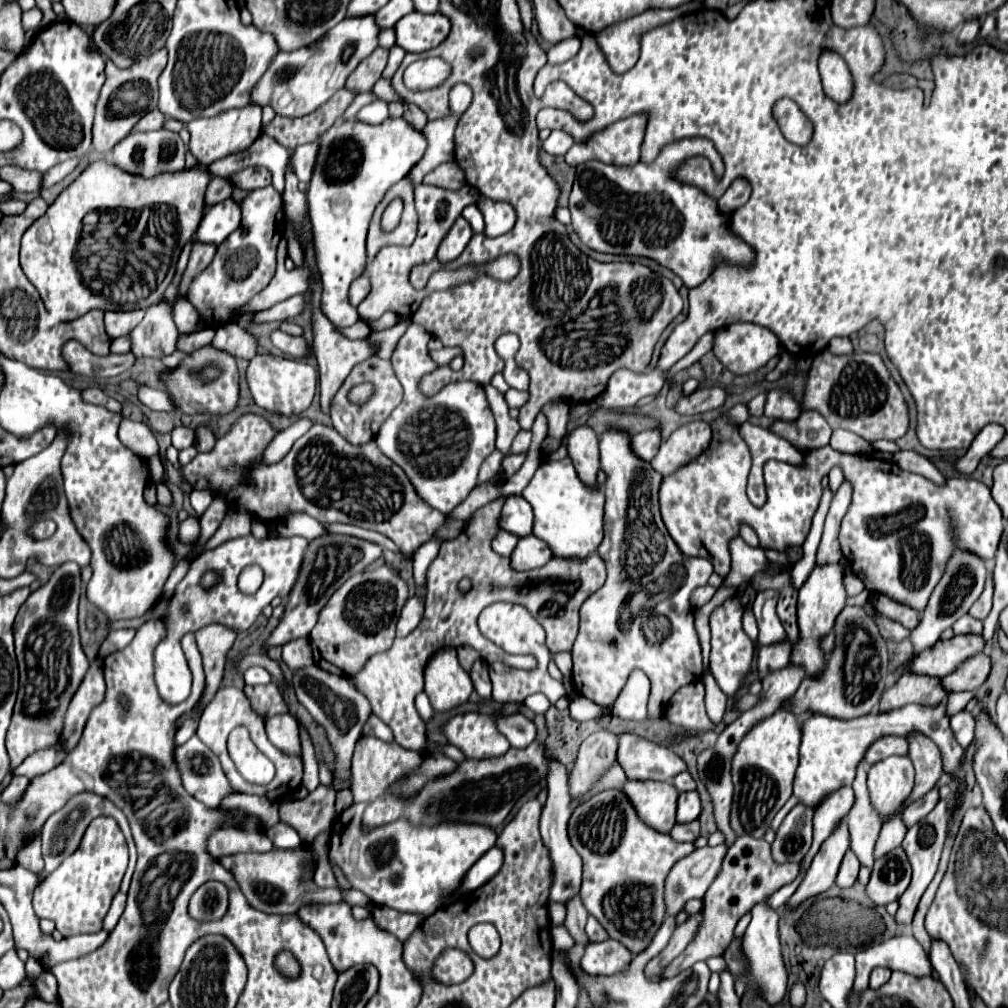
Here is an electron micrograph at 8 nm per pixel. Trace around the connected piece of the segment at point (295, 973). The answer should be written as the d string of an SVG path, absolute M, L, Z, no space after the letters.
M281 951L275 957L275 965L279 965L279 973L287 973L287 977L299 977L301 965L297 963L297 959L293 957L291 951Z

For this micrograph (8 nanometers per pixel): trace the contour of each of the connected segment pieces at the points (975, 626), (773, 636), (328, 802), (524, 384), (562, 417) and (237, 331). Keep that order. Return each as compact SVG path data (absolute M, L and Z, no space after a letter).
M963 615L955 625L953 625L955 635L967 635L967 633L981 633L983 631L983 623L971 615Z
M757 591L757 597L751 605L757 625L759 625L759 645L769 645L785 637L785 629L775 611L777 599L765 599L767 593L769 591Z
M319 785L305 799L281 801L279 803L279 819L299 833L303 843L311 843L313 837L321 831L331 829L335 823L335 789L327 785Z
M515 363L505 365L503 377L505 377L505 381L507 381L509 387L519 389L519 391L529 391L529 377L527 377L527 371L525 371L525 369L519 369Z
M557 403L557 405L545 405L545 413L549 415L549 437L551 439L563 439L567 433L567 423L569 423L569 405L567 403Z
M229 323L221 329L217 329L213 345L217 349L225 349L233 357L251 359L257 355L257 337L253 337L249 331L241 329L237 323Z

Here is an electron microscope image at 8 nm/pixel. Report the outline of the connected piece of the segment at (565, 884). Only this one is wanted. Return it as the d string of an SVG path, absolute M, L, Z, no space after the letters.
M559 761L551 763L549 777L547 777L547 789L549 789L549 797L547 797L547 805L543 809L539 827L541 827L543 845L547 845L549 857L551 857L551 863L553 863L553 883L551 883L551 889L549 889L549 903L567 905L567 901L571 901L571 897L575 897L575 893L579 893L581 857L571 847L569 837L567 837L567 821L571 817L571 807L569 807L571 797L569 797L569 785L567 785L567 769Z

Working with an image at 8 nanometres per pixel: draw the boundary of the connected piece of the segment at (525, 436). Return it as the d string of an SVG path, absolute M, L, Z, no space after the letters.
M519 431L517 433L517 437L513 439L513 445L511 445L511 451L509 451L509 455L515 455L515 453L521 453L525 447L529 447L531 445L531 437L533 437L533 433L531 431Z

